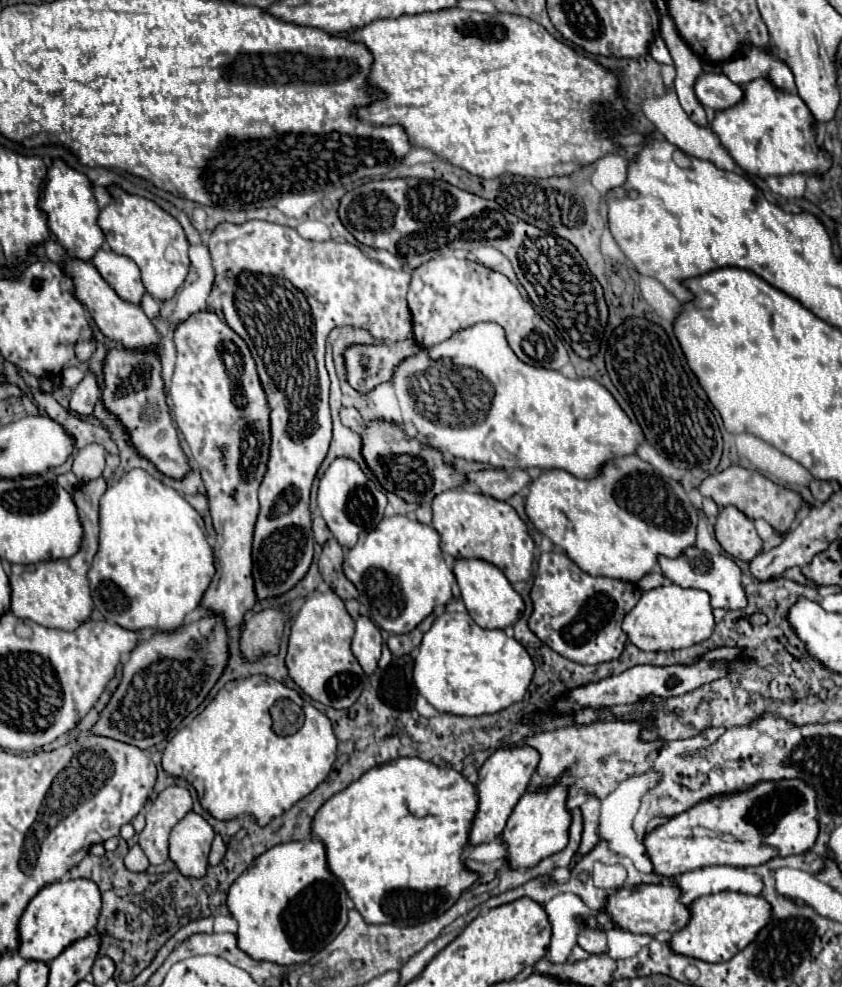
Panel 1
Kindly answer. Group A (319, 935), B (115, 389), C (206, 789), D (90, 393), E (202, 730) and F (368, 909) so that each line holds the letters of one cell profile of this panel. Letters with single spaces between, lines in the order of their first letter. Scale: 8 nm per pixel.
A
B
C E
D
F

